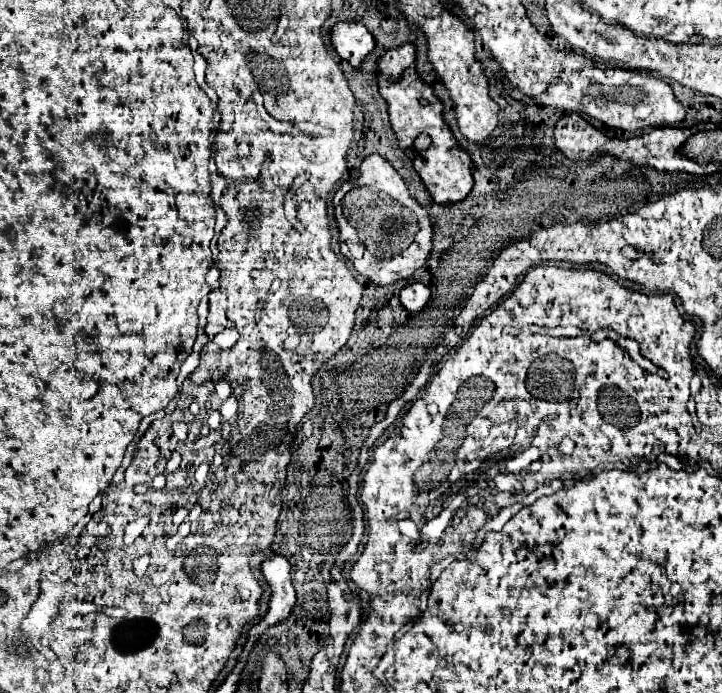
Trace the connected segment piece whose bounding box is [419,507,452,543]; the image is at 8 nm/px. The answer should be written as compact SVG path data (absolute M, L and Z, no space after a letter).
M449 507L444 508L443 511L434 519L427 521L420 530L419 542L424 541L438 541L441 539L445 529L448 527L449 522L452 520L452 513Z

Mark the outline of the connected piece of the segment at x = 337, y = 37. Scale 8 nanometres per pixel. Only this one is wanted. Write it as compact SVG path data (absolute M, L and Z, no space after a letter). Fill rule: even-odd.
M347 20L337 22L331 28L331 44L343 60L351 62L355 68L361 68L361 62L373 50L375 40L361 22Z

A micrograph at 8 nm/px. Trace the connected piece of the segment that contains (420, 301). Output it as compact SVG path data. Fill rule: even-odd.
M415 282L415 284L409 284L401 290L401 304L409 310L409 312L421 312L423 306L429 302L431 298L431 292L425 284L421 282Z

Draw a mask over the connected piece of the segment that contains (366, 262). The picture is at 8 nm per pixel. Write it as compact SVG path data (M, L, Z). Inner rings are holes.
M369 154L361 162L359 178L341 182L333 196L333 210L339 228L341 254L373 284L387 286L395 284L397 280L407 280L425 264L431 252L433 236L429 214L409 194L397 170L383 156ZM349 244L361 244L365 248L363 258L353 258Z

